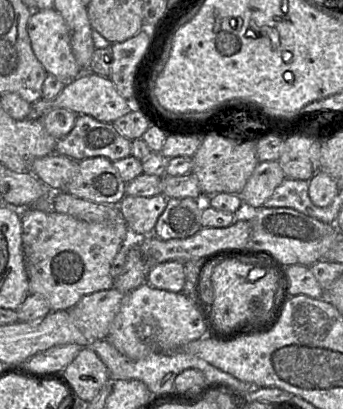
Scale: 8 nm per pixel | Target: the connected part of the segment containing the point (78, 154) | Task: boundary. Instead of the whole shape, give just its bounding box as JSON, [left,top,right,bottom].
[54,114,131,162]

